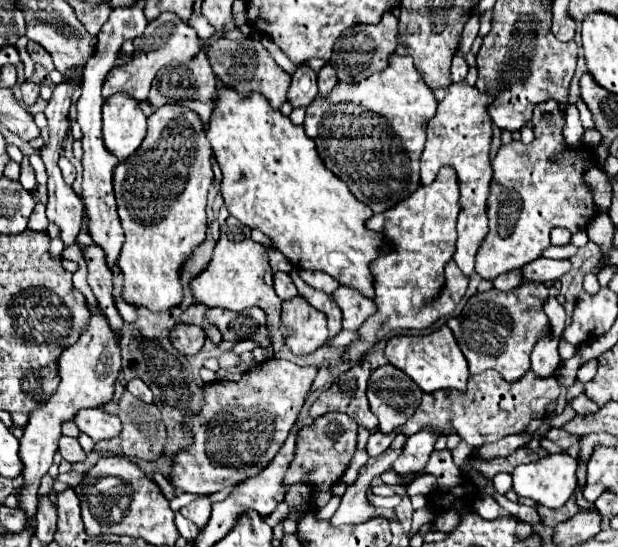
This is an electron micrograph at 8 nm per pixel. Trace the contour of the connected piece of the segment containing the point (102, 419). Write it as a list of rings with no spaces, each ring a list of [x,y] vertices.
[[[88,409],[76,415],[76,425],[82,433],[86,433],[92,441],[118,437],[122,431],[122,421],[116,415],[108,415],[102,409]]]

